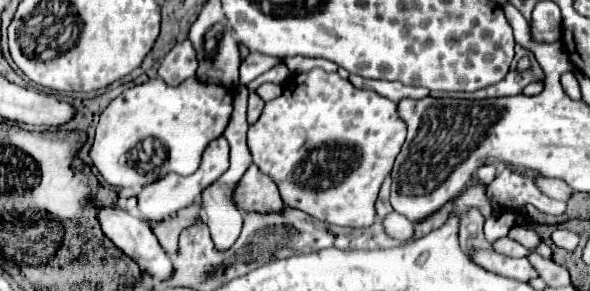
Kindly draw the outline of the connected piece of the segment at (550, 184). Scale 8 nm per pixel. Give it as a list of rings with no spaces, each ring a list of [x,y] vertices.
[[[535,178],[535,184],[545,196],[555,198],[555,200],[563,200],[563,202],[567,202],[573,192],[563,180],[555,180],[555,178]]]

